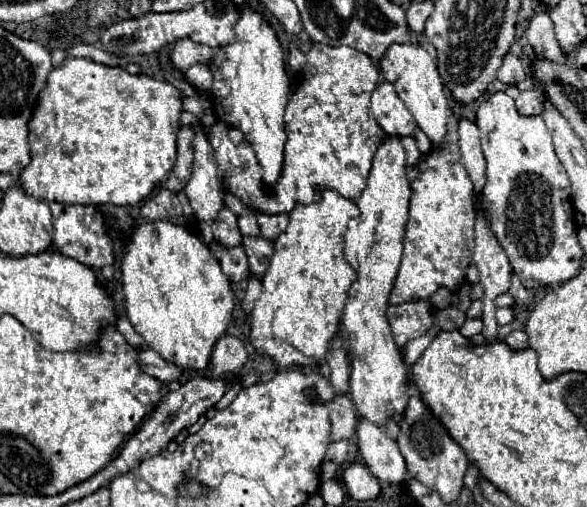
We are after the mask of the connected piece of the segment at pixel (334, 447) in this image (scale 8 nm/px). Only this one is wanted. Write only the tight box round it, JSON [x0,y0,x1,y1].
[327,440,349,464]

